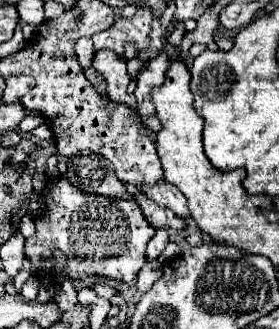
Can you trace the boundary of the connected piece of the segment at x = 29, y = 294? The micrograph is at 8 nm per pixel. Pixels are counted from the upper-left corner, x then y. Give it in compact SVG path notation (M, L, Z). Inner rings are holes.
M31 279L27 281L22 289L21 295L26 301L35 300L39 292L39 282L37 279Z

